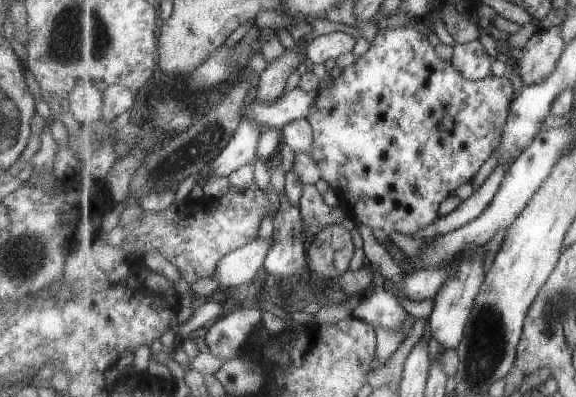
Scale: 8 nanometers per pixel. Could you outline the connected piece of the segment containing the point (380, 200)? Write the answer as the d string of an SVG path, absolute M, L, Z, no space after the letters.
M411 18L408 21L409 23L405 24L404 28L397 30L386 30L381 25L380 32L372 41L368 52L358 58L352 66L344 69L342 74L333 80L330 87L322 85L317 90L316 100L310 108L309 121L314 129L314 144L312 144L314 150L312 150L311 158L315 161L321 178L337 194L338 202L349 218L358 224L369 226L372 230L375 228L383 230L386 235L394 231L413 237L422 228L428 228L438 218L438 208L446 198L452 195L450 192L460 188L466 182L469 183L480 172L480 168L486 164L486 160L492 156L492 152L498 148L502 130L509 119L510 104L513 103L516 92L506 73L501 77L490 74L479 81L466 79L454 68L451 61L446 61L438 56L437 48L430 44L428 35L416 30L416 24L424 22L424 20Z

